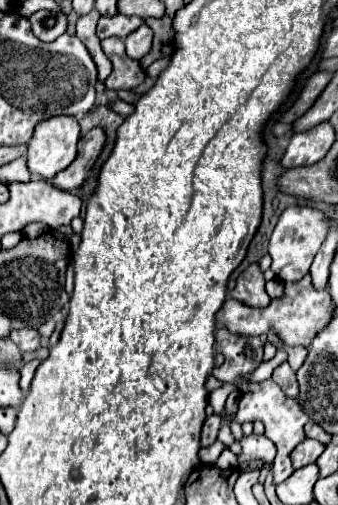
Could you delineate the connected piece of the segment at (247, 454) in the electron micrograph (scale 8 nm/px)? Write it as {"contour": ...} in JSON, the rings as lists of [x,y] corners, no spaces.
{"contour":[[[248,435],[240,439],[242,451],[238,455],[238,467],[246,469],[252,461],[262,461],[266,465],[270,465],[274,461],[276,455],[276,447],[274,443],[266,437],[266,435]]]}

